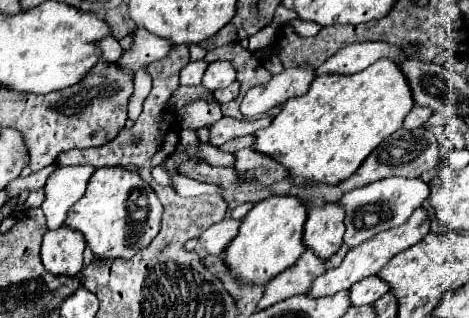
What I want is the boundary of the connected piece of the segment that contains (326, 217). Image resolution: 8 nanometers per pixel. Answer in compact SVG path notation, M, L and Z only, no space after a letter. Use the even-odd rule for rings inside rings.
M330 203L308 213L302 243L314 251L316 257L328 261L342 245L344 235L344 211L340 205Z

